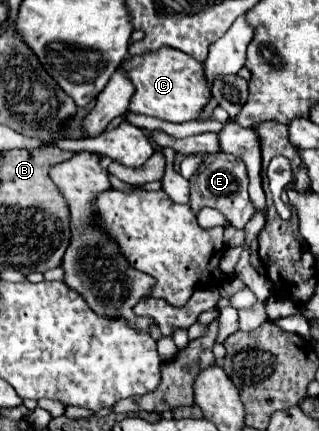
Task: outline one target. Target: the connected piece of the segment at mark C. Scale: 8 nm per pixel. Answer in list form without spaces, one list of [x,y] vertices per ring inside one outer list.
[[[159,48],[159,52],[145,52],[141,56],[129,56],[119,64],[119,70],[127,72],[135,86],[135,94],[129,102],[129,112],[155,116],[167,122],[195,120],[201,108],[209,102],[209,90],[203,80],[203,66],[173,48]]]

